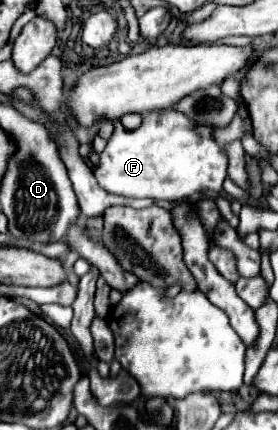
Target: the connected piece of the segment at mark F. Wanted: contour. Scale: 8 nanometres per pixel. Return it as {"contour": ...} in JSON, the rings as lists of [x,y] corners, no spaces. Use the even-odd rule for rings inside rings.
{"contour":[[[169,108],[143,114],[143,124],[133,132],[115,122],[115,134],[99,154],[93,176],[103,190],[117,196],[175,202],[205,188],[223,192],[221,184],[227,176],[227,158],[221,146],[211,138],[211,128],[189,128],[189,118]]]}

